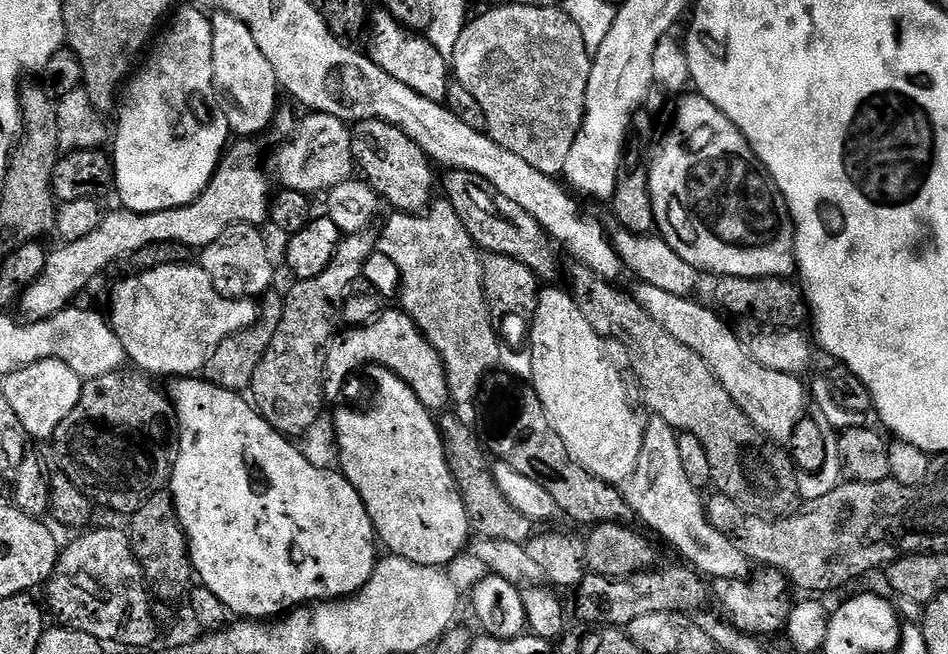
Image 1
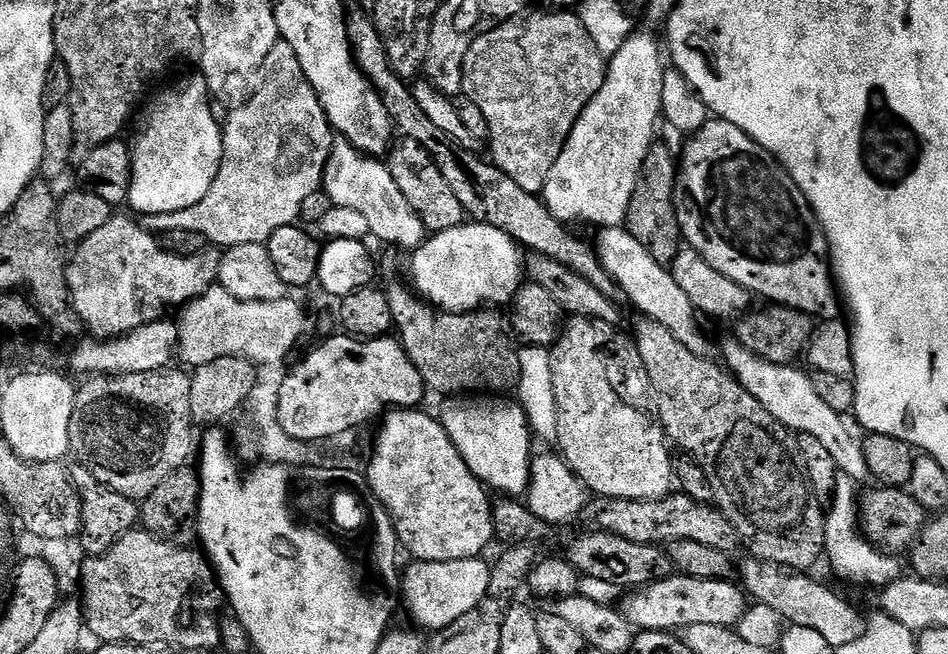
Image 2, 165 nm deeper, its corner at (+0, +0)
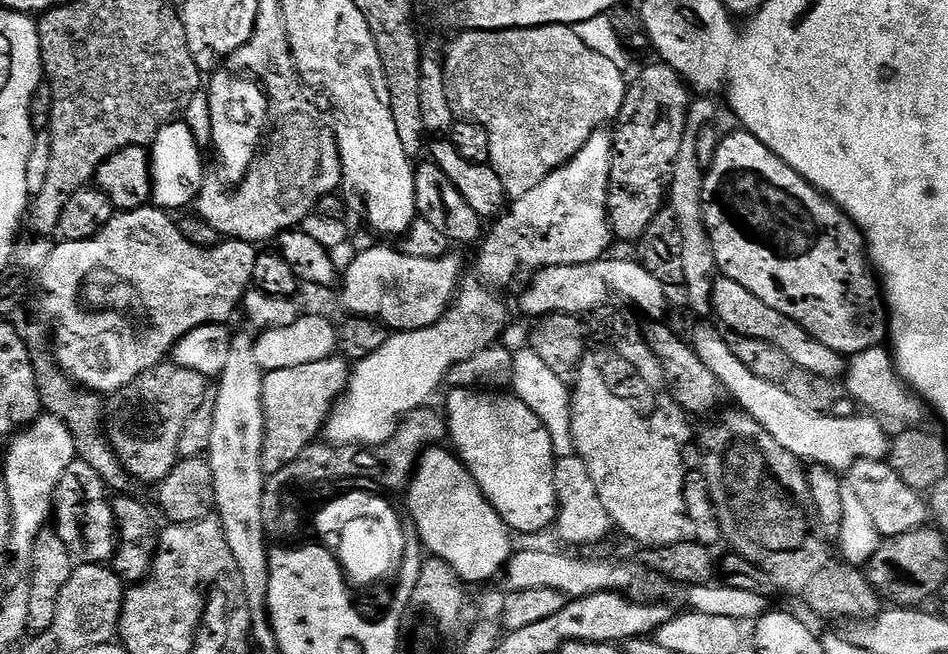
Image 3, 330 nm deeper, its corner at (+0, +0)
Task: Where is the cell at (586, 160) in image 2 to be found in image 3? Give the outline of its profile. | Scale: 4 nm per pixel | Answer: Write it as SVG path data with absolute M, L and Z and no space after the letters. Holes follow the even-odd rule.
M598 130L590 138L590 142L586 142L586 146L582 148L573 160L563 164L558 170L551 172L538 186L534 186L534 190L530 190L530 194L522 194L522 198L512 200L510 207L495 221L496 224L483 237L482 243L479 245L480 257L476 260L476 272L472 272L463 277L462 283L458 289L458 295L451 308L444 313L444 317L437 324L432 324L428 328L419 328L418 330L410 330L409 332L393 331L389 335L386 346L382 346L382 350L378 350L375 354L370 354L370 358L359 361L351 369L350 379L348 381L348 391L344 393L336 402L336 407L332 410L332 416L324 426L323 435L329 444L359 444L361 446L375 446L385 444L388 439L396 433L396 425L403 420L409 412L415 408L423 408L429 403L428 400L440 388L440 383L445 383L449 370L454 366L458 366L462 362L466 362L470 358L474 358L474 354L485 352L488 348L493 347L497 343L496 340L500 336L500 331L508 324L508 304L504 301L504 291L519 278L523 272L527 274L535 274L542 268L550 266L562 266L563 264L589 264L595 260L601 259L605 255L604 252L608 248L608 243L613 243L612 226L610 223L610 215L608 213L608 197L612 186L612 145L614 136L611 131Z

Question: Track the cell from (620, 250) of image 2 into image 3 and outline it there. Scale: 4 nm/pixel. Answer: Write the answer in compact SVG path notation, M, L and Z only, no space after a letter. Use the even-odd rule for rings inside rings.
M700 328L696 332L694 347L698 358L706 362L706 367L714 373L714 378L722 382L725 393L736 399L735 407L745 412L754 422L758 422L769 432L785 450L790 450L801 462L809 465L825 464L837 474L847 473L859 460L884 460L890 447L889 433L884 433L885 425L868 414L848 416L843 420L837 414L815 412L802 402L795 400L783 384L766 382L758 374L750 374L750 369L734 358L728 340L720 337L712 328Z

